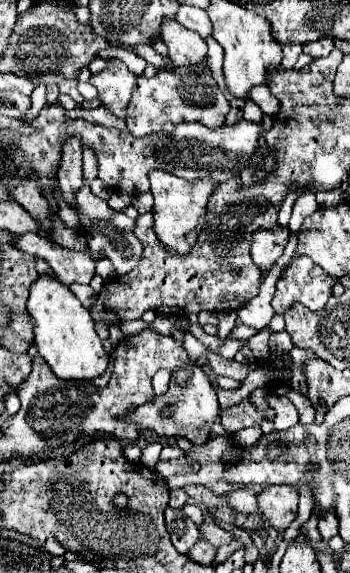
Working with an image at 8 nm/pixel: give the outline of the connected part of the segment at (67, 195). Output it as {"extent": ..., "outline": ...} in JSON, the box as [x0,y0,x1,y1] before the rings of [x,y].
{"extent":[58,139,84,209],"outline":[[[70,139],[64,147],[64,163],[60,165],[58,185],[62,191],[62,199],[76,209],[76,193],[84,185],[82,179],[82,147],[76,143],[76,139]]]}

